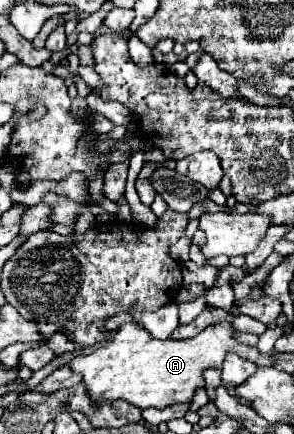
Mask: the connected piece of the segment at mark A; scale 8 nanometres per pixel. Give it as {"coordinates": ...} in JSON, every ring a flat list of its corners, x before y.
{"coordinates":[[131,322,123,324,113,340,107,340,99,350,71,360,71,370,83,374,83,384,95,402,127,400,137,408,167,408,177,402,193,402,199,388,205,388,203,372,207,368,221,368,225,354,235,352,257,366,273,366,271,354,261,354,257,346,235,340,231,322,219,322,189,340,157,340,143,326]]}

